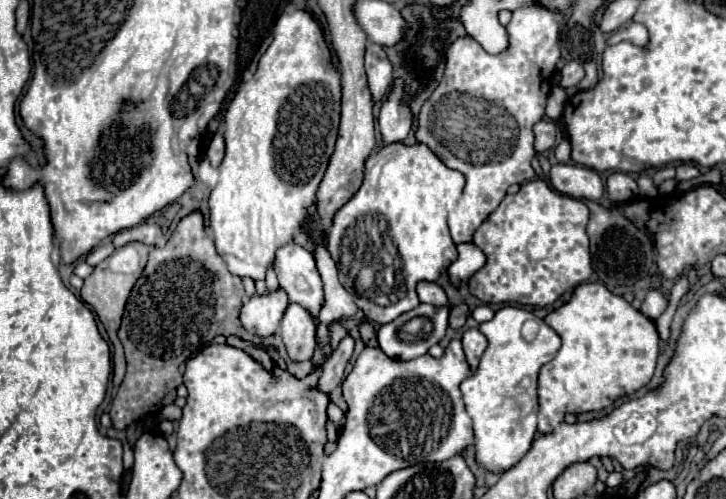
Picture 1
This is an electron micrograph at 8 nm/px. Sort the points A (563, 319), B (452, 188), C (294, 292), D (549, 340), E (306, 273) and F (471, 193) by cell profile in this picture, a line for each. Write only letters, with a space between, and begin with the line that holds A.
A
B
C E
D
F

